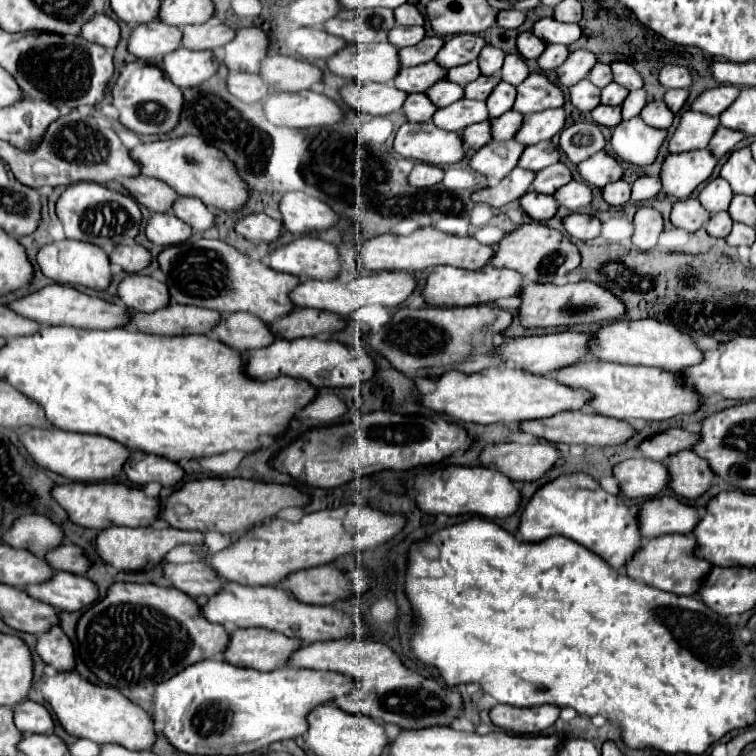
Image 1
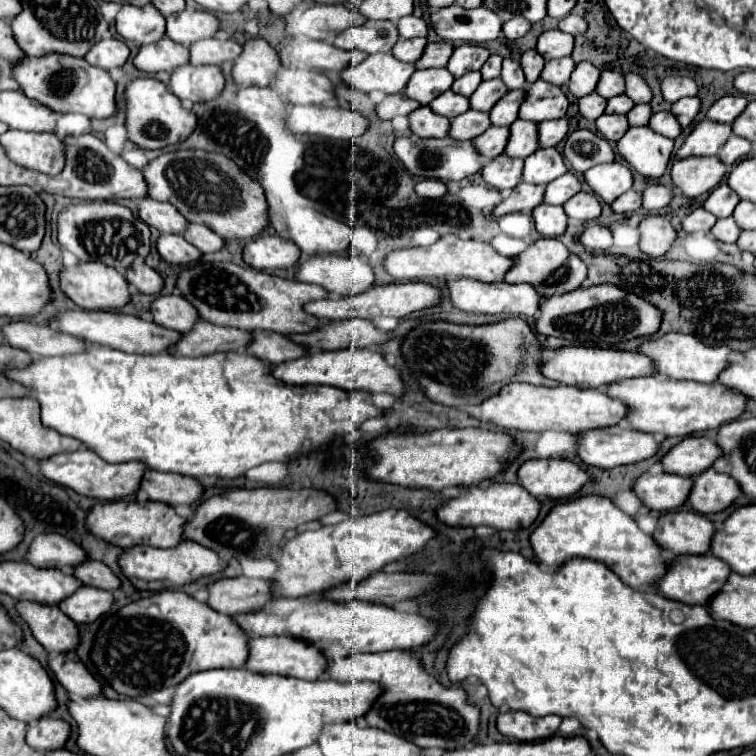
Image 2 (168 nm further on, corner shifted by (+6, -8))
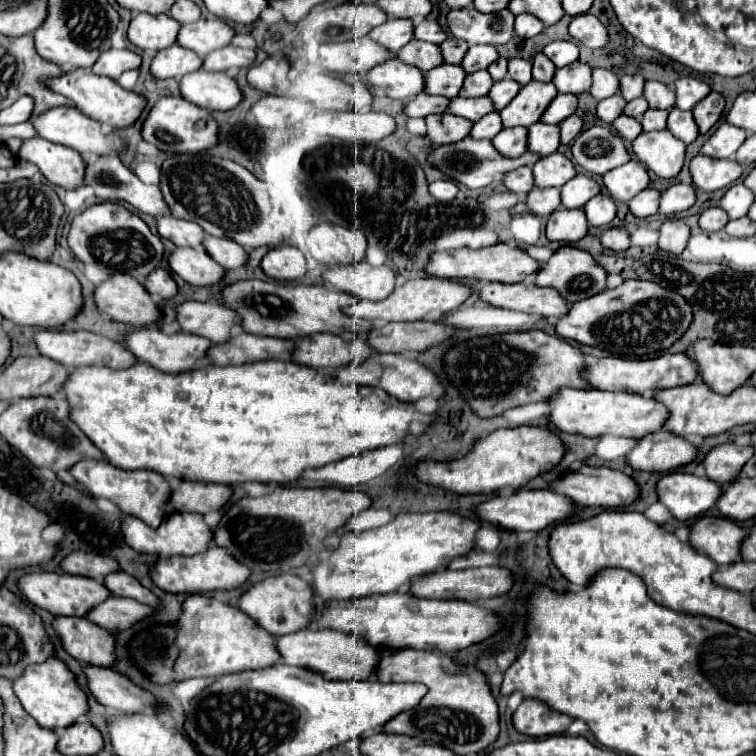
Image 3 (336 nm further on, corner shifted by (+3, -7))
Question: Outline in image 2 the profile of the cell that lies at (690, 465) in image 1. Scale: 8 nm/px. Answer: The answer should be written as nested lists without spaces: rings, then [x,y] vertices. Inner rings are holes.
[[[706,468],[700,474],[690,476],[692,488],[688,494],[688,506],[694,512],[720,512],[726,506],[730,506],[738,494],[740,488],[730,480],[730,476],[716,472],[714,468]]]

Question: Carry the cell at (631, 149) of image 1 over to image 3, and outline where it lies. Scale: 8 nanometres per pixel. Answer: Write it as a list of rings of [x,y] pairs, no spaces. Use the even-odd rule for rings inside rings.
[[[665,131],[641,133],[633,141],[633,153],[657,177],[673,179],[685,163],[685,143]]]

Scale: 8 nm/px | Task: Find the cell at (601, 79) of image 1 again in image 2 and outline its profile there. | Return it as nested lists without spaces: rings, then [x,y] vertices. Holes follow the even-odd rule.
[[[604,70],[598,84],[596,84],[596,92],[604,98],[622,94],[624,92],[624,74],[614,72],[614,70]]]

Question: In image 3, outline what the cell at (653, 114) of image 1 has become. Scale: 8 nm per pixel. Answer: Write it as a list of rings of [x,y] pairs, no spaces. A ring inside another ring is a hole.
[[[673,109],[669,113],[669,121],[667,121],[667,129],[677,137],[681,139],[683,143],[693,143],[699,135],[699,127],[693,119],[693,113],[691,111],[681,111],[681,109]]]

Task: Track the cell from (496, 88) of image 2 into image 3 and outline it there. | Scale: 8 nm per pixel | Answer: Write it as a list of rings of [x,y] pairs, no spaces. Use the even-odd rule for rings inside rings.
[[[503,79],[503,81],[497,81],[493,85],[493,91],[489,91],[489,97],[493,99],[495,103],[495,109],[501,111],[503,107],[507,107],[507,103],[511,103],[511,99],[519,93],[521,85],[513,79]]]

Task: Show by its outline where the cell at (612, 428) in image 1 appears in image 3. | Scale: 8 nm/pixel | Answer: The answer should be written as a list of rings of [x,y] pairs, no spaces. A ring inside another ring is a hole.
[[[657,431],[645,435],[637,447],[629,453],[629,465],[639,471],[659,471],[667,473],[677,467],[693,463],[697,457],[697,447],[671,431]]]

